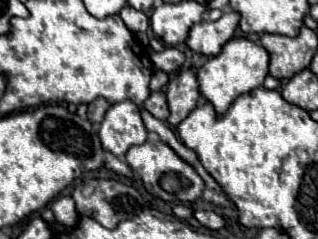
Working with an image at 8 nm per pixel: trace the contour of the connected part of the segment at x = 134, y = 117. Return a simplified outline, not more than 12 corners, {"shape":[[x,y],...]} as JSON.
{"shape":[[134,102],[112,104],[100,124],[102,148],[122,156],[146,142]]}

